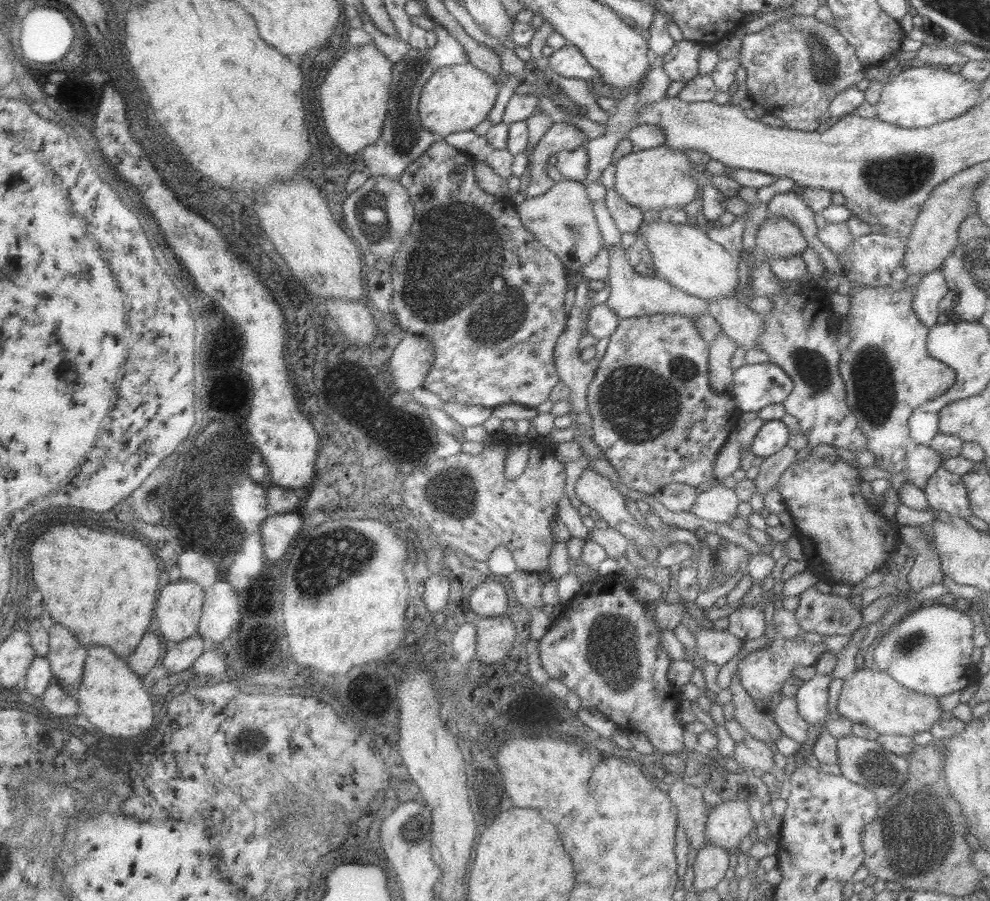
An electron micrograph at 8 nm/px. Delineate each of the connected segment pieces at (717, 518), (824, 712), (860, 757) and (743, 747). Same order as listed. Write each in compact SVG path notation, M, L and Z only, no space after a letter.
M724 484L712 485L700 491L697 498L690 502L690 512L713 523L729 523L737 516L740 500L735 491Z
M814 675L810 680L804 681L796 692L798 714L809 725L829 721L828 687L831 680L830 675Z
M851 734L838 738L837 748L841 775L854 784L870 789L879 804L886 802L908 779L908 762L905 757L888 752L878 741Z
M746 735L740 742L735 743L734 760L744 769L758 768L764 773L775 771L774 752L770 745Z

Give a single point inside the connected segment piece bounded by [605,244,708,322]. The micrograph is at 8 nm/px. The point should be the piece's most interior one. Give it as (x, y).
(631, 295)

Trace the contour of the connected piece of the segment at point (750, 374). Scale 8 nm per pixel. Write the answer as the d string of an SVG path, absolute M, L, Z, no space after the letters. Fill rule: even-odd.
M767 363L758 365L745 364L733 373L733 390L730 398L736 404L738 413L758 412L770 404L782 403L793 390L793 381L782 368Z

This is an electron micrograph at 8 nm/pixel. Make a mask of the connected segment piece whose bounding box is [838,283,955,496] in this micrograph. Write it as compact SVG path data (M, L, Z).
M854 283L846 315L846 334L850 336L851 342L842 350L838 364L839 375L845 385L847 406L850 407L850 412L854 412L858 429L866 440L866 449L874 454L877 468L890 474L890 484L894 491L898 491L898 496L904 484L914 484L924 491L928 479L943 466L942 456L933 448L917 445L910 439L908 422L916 407L943 396L955 382L954 370L929 356L926 346L929 328L916 316L912 308L912 297L913 286L874 288Z

